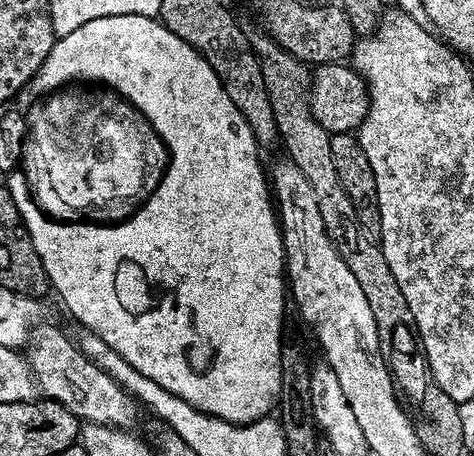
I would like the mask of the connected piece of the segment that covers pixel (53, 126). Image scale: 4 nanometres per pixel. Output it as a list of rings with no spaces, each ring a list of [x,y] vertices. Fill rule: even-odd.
[[[79,82],[62,88],[54,93],[44,95],[33,106],[33,111],[27,114],[27,133],[23,139],[21,156],[19,159],[20,173],[25,175],[31,196],[29,202],[33,202],[33,210],[45,218],[45,222],[56,225],[59,228],[99,228],[101,230],[113,230],[114,228],[127,228],[128,222],[135,220],[137,214],[143,213],[143,207],[153,202],[153,197],[159,196],[162,187],[166,186],[169,178],[169,169],[175,165],[175,152],[169,146],[169,138],[166,134],[157,134],[159,128],[153,122],[151,112],[142,112],[134,106],[132,101],[123,97],[122,91],[111,88],[108,82]]]

